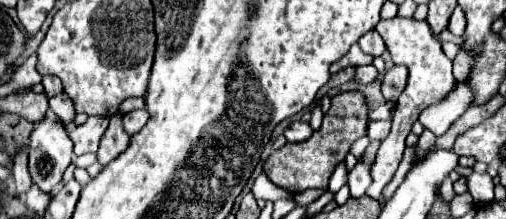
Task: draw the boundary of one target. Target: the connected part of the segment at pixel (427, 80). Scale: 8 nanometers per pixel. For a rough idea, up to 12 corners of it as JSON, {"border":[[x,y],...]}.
{"border":[[381,20],[395,64],[409,68],[393,126],[371,168],[367,196],[381,200],[419,114],[455,86],[453,62],[429,26]]}

